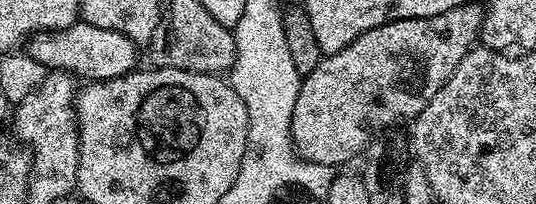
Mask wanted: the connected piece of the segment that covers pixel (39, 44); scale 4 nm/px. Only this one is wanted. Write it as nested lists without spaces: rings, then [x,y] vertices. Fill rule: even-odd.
[[[80,19],[66,29],[50,29],[47,33],[34,36],[28,42],[27,52],[39,63],[43,63],[46,70],[62,69],[64,73],[73,74],[74,78],[85,77],[89,81],[115,79],[138,68],[139,47],[131,39],[127,39],[125,33],[95,27]]]

